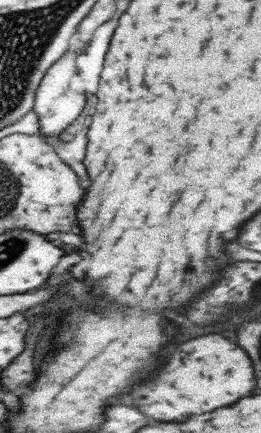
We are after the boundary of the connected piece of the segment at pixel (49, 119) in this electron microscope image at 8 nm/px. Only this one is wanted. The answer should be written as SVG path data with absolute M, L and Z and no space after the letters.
M78 47L74 49L68 49L42 77L38 89L36 89L36 95L34 95L34 107L32 107L32 113L36 115L36 137L42 137L46 141L56 141L58 135L62 135L82 113L84 109L84 97L82 95L76 95L70 91L70 79L76 75L76 59L78 59Z

